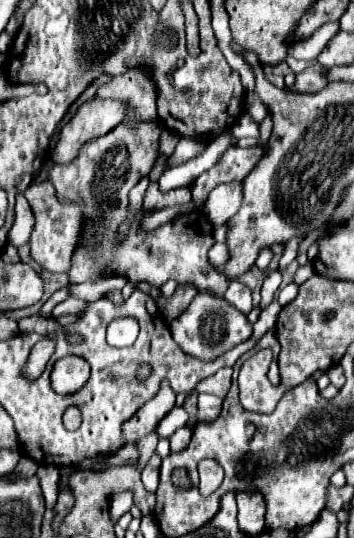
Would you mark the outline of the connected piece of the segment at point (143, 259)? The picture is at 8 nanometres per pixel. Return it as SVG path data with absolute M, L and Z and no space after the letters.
M157 119L121 123L107 135L87 141L79 149L75 161L67 165L53 165L49 169L49 181L55 185L59 199L63 199L65 203L85 203L85 211L93 217L91 227L87 227L87 243L83 243L83 247L75 251L75 259L71 259L69 279L71 283L93 281L97 273L103 273L107 267L111 267L115 275L125 273L129 281L165 283L169 279L175 279L179 285L193 285L197 291L209 291L215 297L223 297L229 281L221 269L215 269L207 261L207 251L215 241L211 239L213 229L203 211L177 215L173 221L159 225L149 233L139 231L137 221L121 243L115 239L115 229L125 219L129 203L127 157L157 157L161 129L163 125Z

